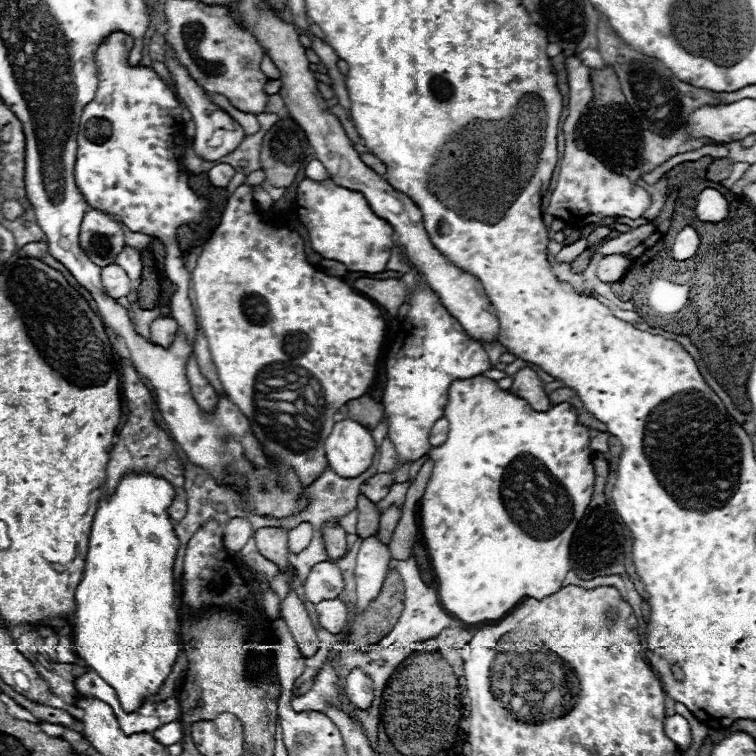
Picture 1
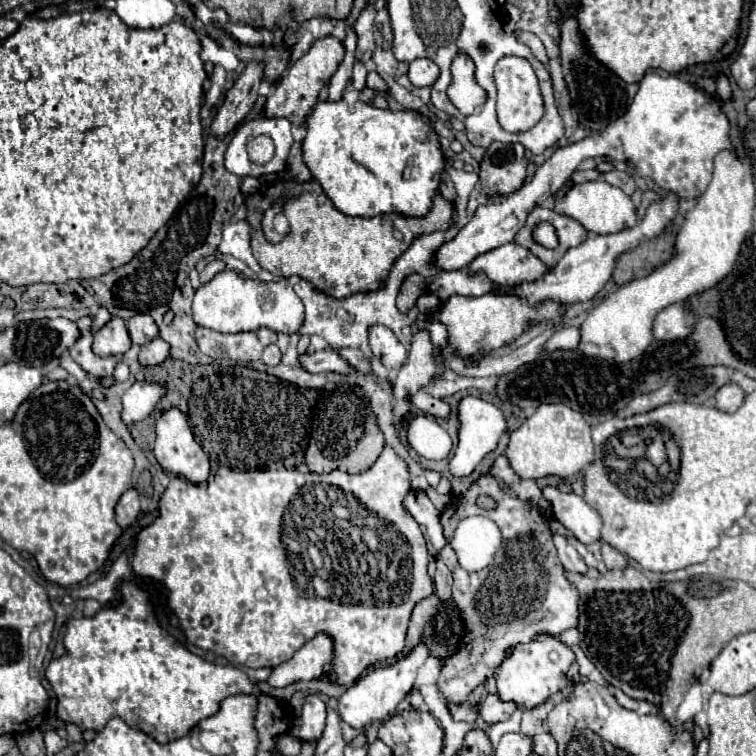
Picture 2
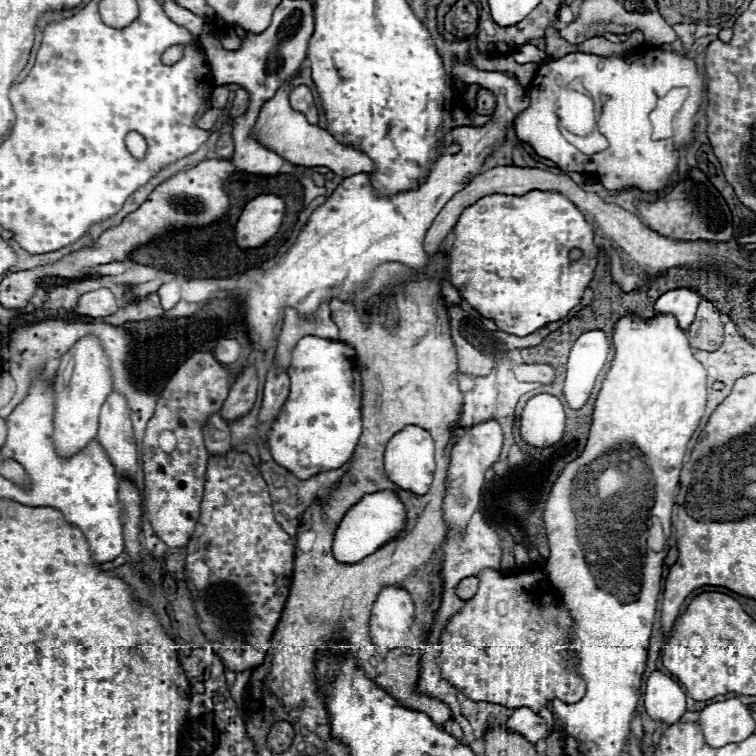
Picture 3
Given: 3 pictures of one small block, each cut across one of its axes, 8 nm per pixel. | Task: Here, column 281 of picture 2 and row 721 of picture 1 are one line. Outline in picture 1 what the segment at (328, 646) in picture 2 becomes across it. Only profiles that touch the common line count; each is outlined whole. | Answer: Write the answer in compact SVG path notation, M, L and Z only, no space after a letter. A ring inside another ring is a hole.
M678 714L668 716L668 718L664 720L664 732L666 732L666 736L668 736L682 752L686 752L686 750L690 748L690 744L692 744L692 732L690 732L688 722L686 722L682 716L678 716Z

